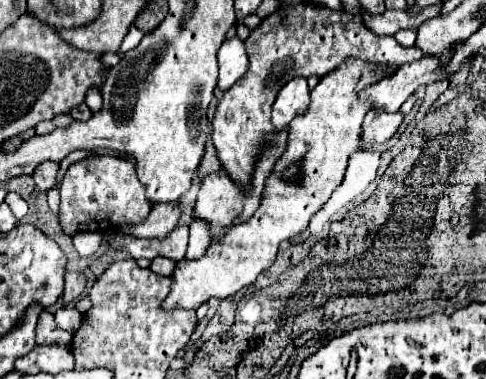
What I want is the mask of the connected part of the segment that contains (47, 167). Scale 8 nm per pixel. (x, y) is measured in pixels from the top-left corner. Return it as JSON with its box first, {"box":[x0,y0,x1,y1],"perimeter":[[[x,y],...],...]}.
{"box":[32,161,60,191],"perimeter":[[[42,161],[42,165],[38,165],[38,169],[32,173],[36,185],[44,191],[48,191],[50,187],[56,185],[56,177],[58,177],[58,169],[60,169],[60,163],[54,163],[54,161]]]}

